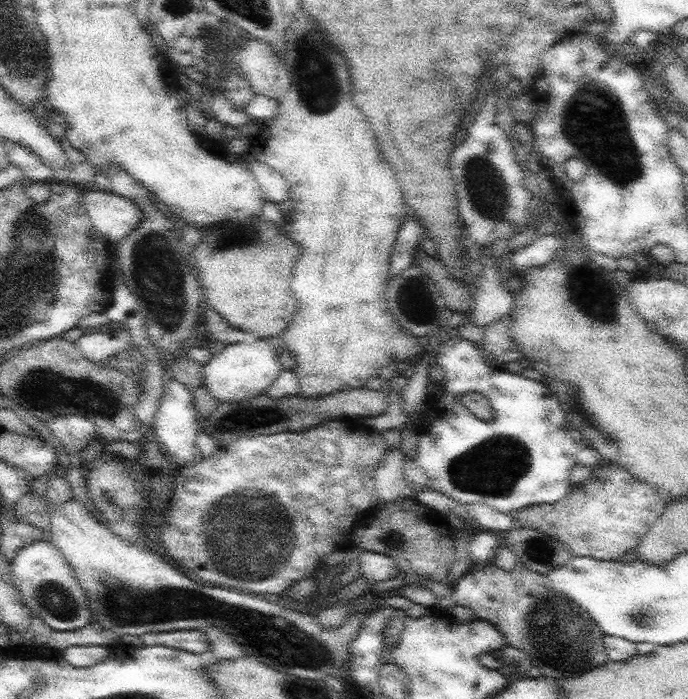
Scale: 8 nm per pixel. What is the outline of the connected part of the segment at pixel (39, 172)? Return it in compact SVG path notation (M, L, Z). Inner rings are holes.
M3 139L10 164L22 169L27 183L46 182L53 178L53 170L40 160L27 146Z

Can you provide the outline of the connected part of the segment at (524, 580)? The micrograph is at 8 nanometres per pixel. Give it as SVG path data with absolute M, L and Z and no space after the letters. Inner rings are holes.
M519 563L510 571L506 568L491 566L473 566L452 585L453 593L438 599L434 611L452 608L456 605L472 609L474 618L487 620L495 624L506 637L507 644L523 650L530 656L532 664L540 668L552 680L575 678L586 674L589 670L608 662L609 656L605 651L605 632L598 628L595 620L583 608L572 602L566 595L552 590L546 575L536 573Z

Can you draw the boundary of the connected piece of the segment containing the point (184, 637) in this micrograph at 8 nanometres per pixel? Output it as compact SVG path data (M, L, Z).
M202 629L172 632L153 632L142 635L144 645L147 647L162 645L170 648L182 649L197 655L208 652L209 640Z

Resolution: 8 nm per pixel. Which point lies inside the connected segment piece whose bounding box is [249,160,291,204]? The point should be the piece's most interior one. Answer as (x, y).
(275, 187)

